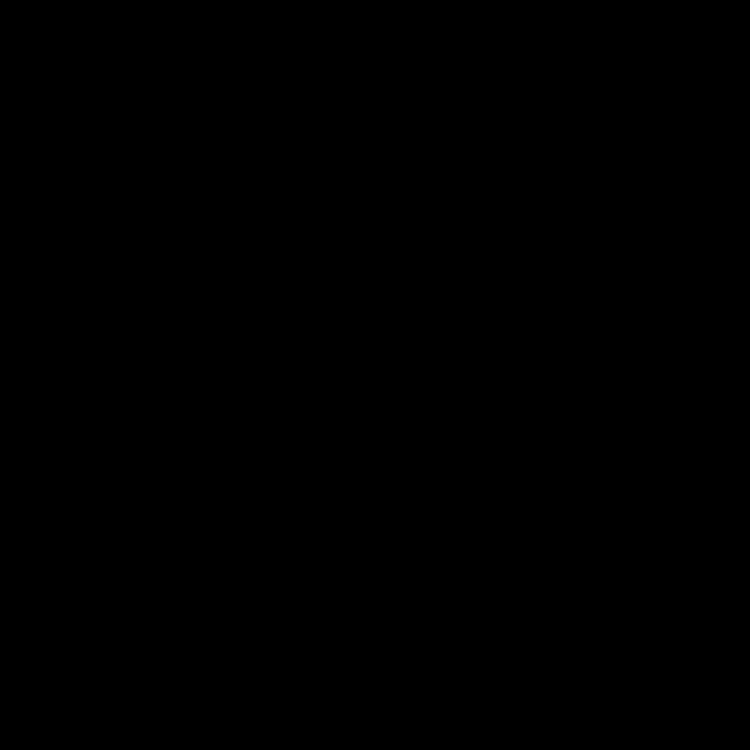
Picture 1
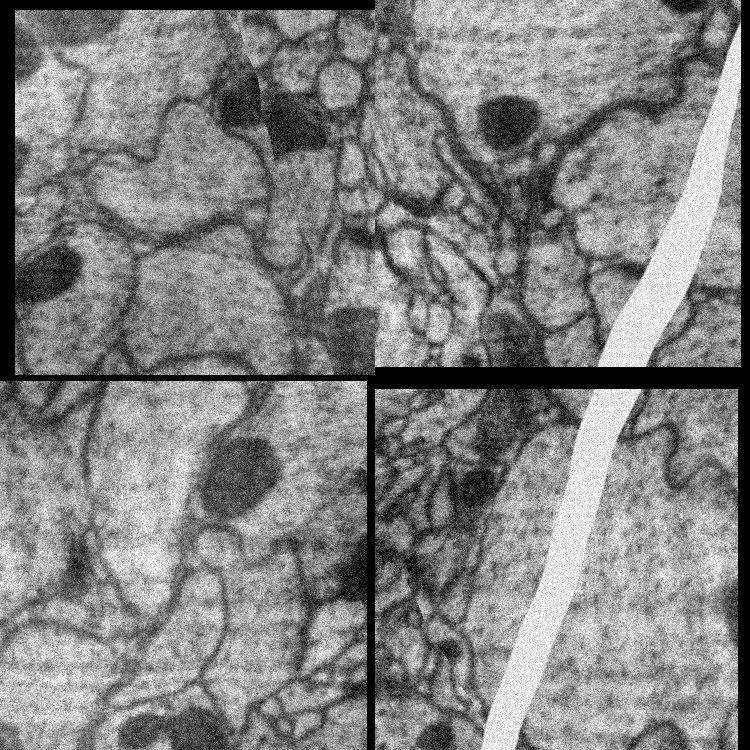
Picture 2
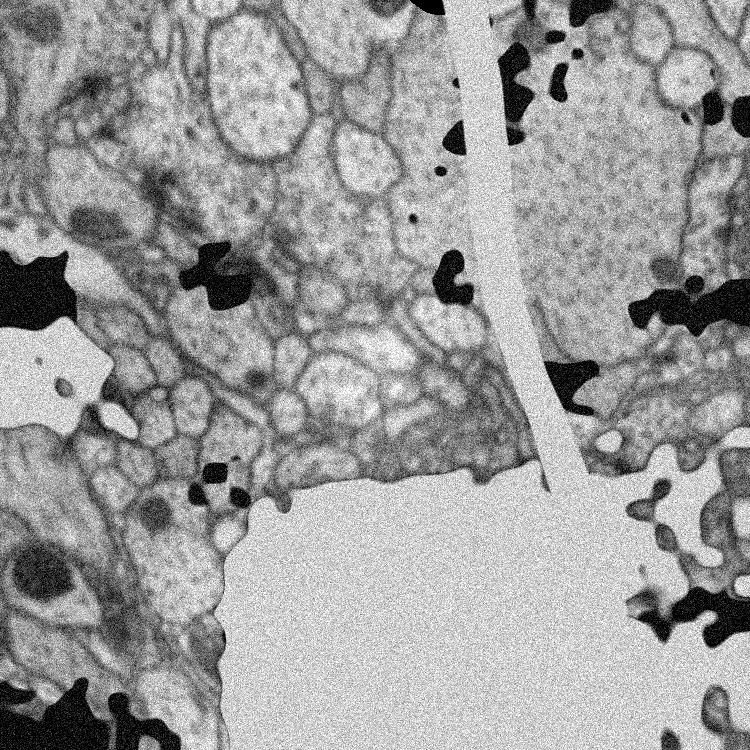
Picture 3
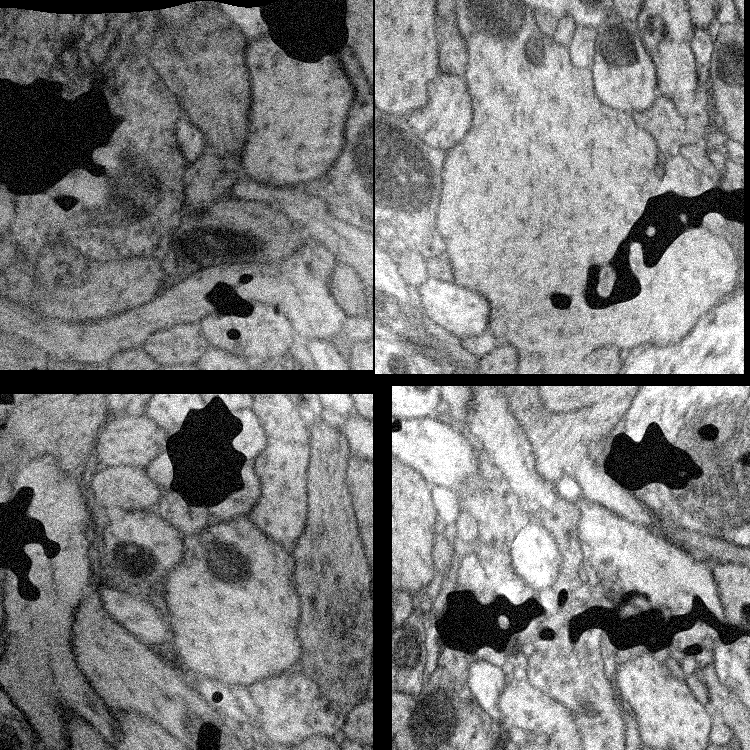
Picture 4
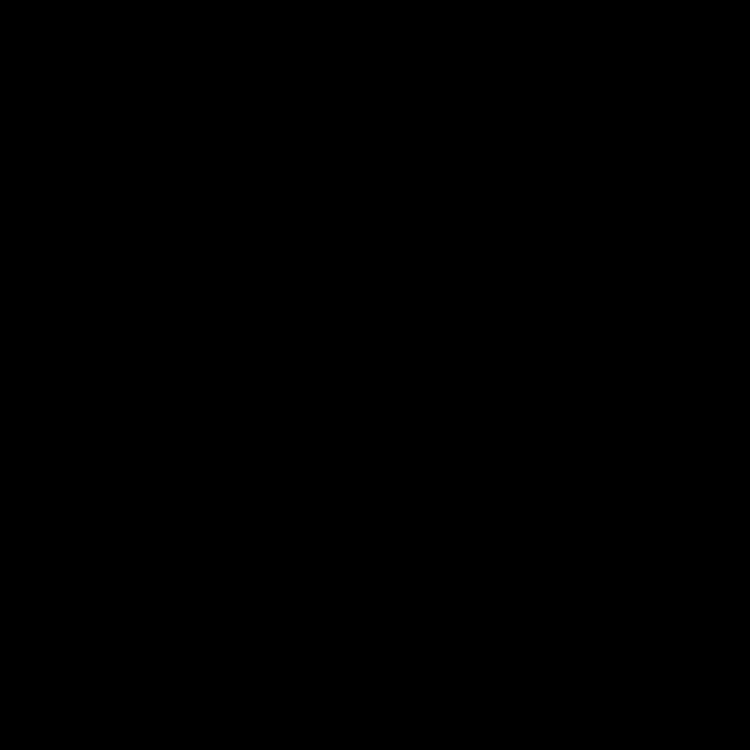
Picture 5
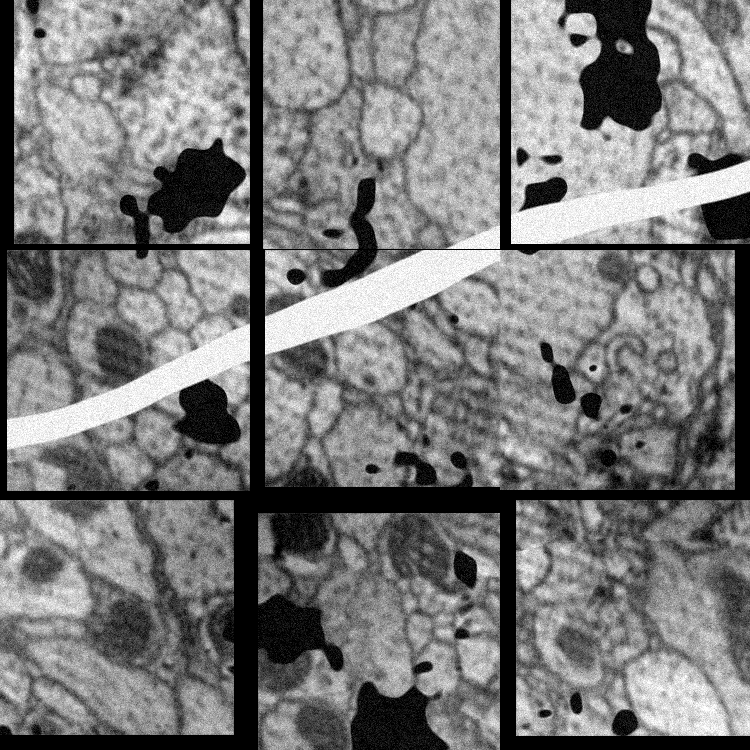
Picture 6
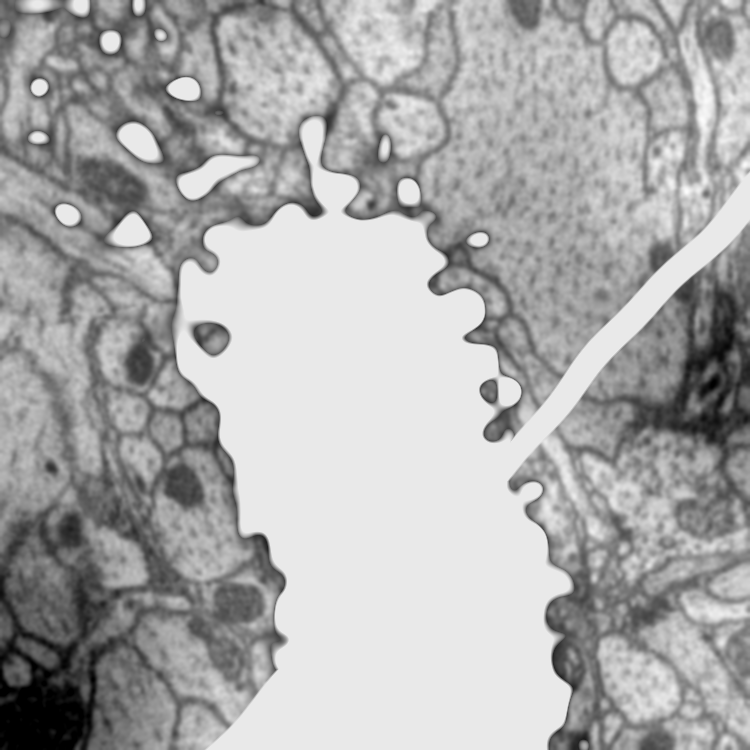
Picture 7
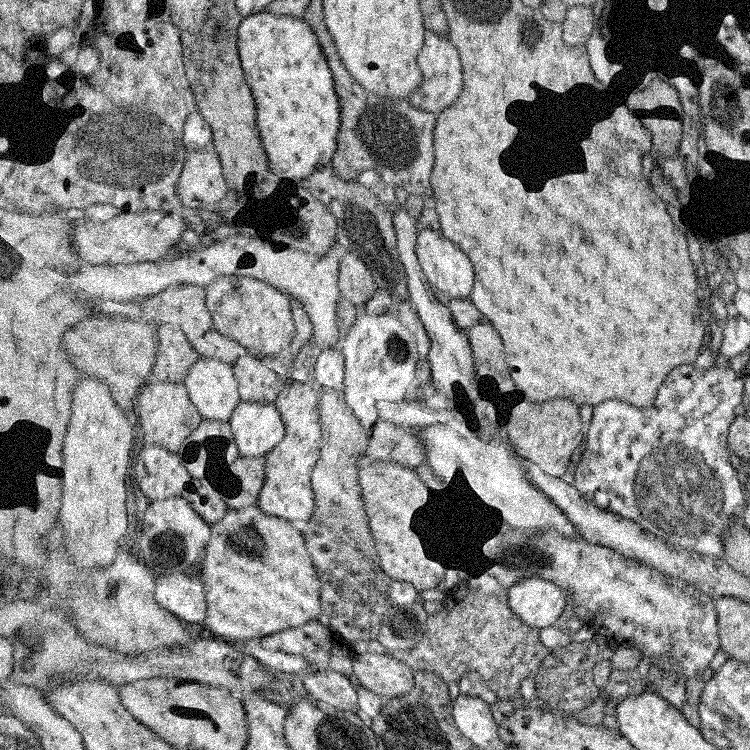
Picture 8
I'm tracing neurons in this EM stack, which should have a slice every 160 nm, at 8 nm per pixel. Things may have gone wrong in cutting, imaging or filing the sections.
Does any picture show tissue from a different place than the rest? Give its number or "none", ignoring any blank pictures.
2

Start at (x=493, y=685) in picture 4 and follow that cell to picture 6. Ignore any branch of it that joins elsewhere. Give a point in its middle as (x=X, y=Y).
(x=482, y=656)

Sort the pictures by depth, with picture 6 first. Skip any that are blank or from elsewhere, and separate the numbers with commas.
6, 3, 7, 4, 8

